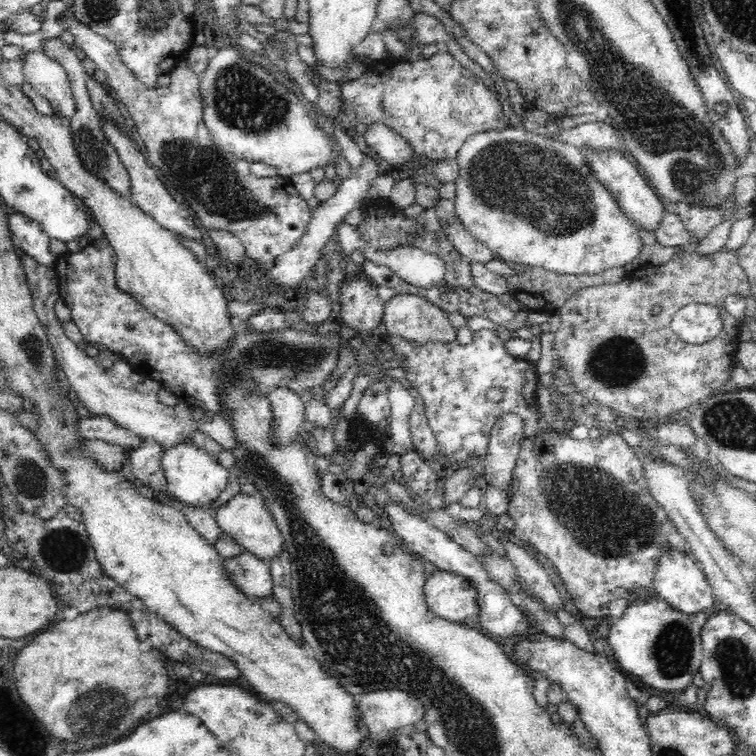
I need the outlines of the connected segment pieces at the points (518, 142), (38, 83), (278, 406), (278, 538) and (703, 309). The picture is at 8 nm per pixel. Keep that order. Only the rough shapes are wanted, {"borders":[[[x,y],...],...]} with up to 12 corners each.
{"borders":[[[474,134],[455,212],[500,261],[592,275],[639,228],[579,148]],[[44,50],[25,51],[25,82],[54,116],[76,112],[70,81]],[[274,388],[272,442],[292,444],[304,424],[304,401]],[[238,492],[217,508],[224,534],[255,557],[285,543],[266,503]],[[688,304],[671,331],[692,345],[715,339],[723,327],[719,309]]]}

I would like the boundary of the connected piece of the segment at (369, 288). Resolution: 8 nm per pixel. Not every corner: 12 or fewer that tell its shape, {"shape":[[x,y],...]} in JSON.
{"shape":[[348,276],[340,288],[344,323],[381,333],[378,286]]}

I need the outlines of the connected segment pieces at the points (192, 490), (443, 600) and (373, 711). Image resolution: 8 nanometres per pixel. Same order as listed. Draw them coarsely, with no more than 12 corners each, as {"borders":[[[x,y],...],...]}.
{"borders":[[[189,442],[163,450],[165,490],[209,508],[230,470]],[[437,569],[425,601],[440,618],[464,623],[478,594],[465,575]],[[400,689],[356,694],[373,737],[423,723],[418,697]]]}

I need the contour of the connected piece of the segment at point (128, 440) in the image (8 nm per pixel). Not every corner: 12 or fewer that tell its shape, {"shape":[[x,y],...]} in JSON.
{"shape":[[108,416],[86,417],[82,434],[126,449],[145,442]]}

